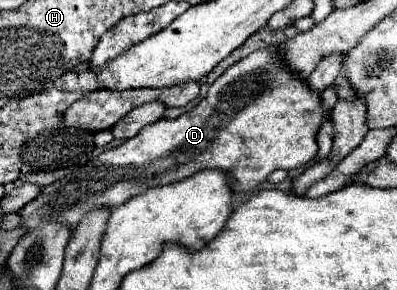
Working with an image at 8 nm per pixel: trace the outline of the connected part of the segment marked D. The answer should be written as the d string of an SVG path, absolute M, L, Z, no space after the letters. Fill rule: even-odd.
M275 46L257 50L245 60L227 68L209 88L209 98L205 96L187 114L173 120L163 118L151 126L145 126L137 136L105 150L81 170L45 186L35 200L31 200L19 210L21 228L25 232L33 232L39 222L51 220L61 222L73 230L81 222L81 218L93 208L105 206L107 210L113 210L115 206L125 204L129 198L141 194L147 188L173 184L207 168L227 172L229 186L233 192L249 192L261 182L265 182L267 176L279 168L297 170L311 164L317 152L315 136L325 116L327 112L321 108L321 96L311 94L311 90L307 90L307 82L299 82L299 78L295 78L291 70L279 70L279 62L275 62Z

